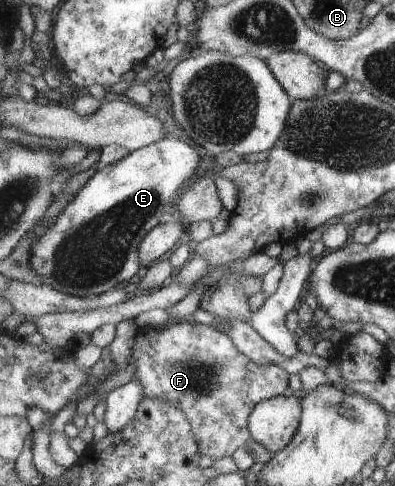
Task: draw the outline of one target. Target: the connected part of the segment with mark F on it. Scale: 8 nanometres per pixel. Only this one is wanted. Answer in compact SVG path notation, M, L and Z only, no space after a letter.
M181 322L158 329L147 325L137 329L128 362L124 366L105 365L107 375L134 366L134 378L141 381L147 398L176 404L188 417L202 455L218 460L243 449L262 464L273 458L273 453L253 438L249 423L257 406L285 393L289 373L283 367L251 360L228 334L209 325Z

